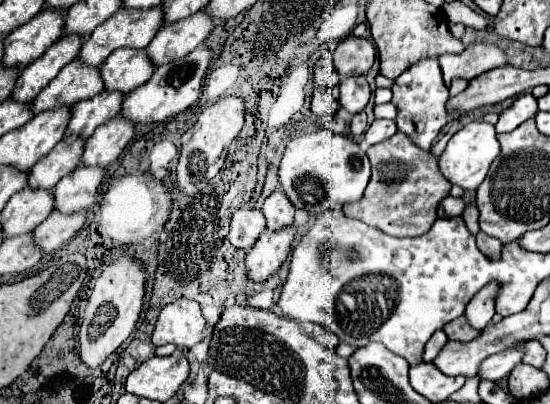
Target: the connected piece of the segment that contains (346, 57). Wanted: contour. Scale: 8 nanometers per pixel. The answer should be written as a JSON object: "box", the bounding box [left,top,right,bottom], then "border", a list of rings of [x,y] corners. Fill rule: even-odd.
{"box":[333,36,375,78],"border":[[[349,36],[333,50],[333,64],[341,78],[367,74],[375,62],[375,48],[367,38]]]}

